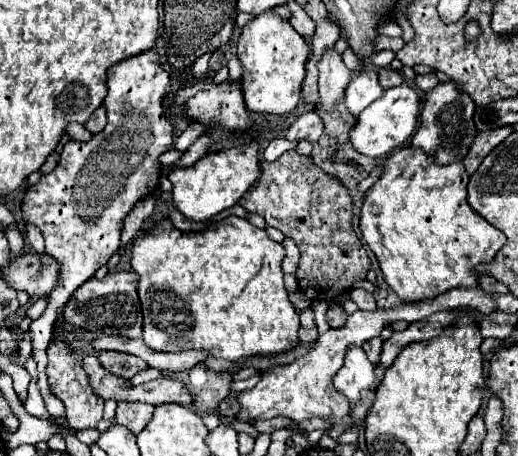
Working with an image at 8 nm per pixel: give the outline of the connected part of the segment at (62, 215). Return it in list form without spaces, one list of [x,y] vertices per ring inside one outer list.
[[[155,48],[111,66],[107,70],[107,88],[109,92],[103,102],[107,110],[107,126],[99,134],[95,134],[93,140],[89,142],[67,142],[57,168],[51,174],[41,176],[41,180],[27,192],[23,200],[23,208],[21,208],[23,220],[35,224],[41,230],[45,238],[45,252],[59,262],[59,282],[55,290],[51,290],[49,294],[45,312],[37,320],[33,320],[29,328],[33,334],[33,358],[37,360],[37,370],[39,370],[37,384],[43,394],[47,412],[57,418],[63,418],[63,404],[59,404],[57,398],[51,396],[47,374],[45,374],[45,366],[47,366],[45,350],[53,338],[53,324],[57,320],[57,314],[61,306],[67,302],[67,298],[85,280],[89,280],[103,264],[107,264],[107,260],[119,250],[121,228],[123,228],[125,216],[131,212],[131,208],[139,200],[147,198],[149,194],[157,190],[159,176],[161,176],[161,164],[157,158],[159,154],[167,152],[173,146],[173,124],[165,116],[165,106],[163,106],[165,96],[171,92],[171,78],[163,70]]]

